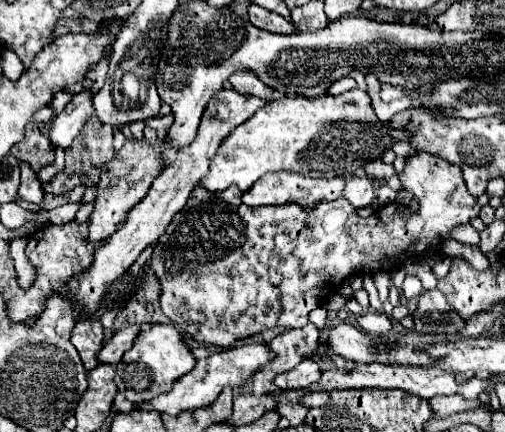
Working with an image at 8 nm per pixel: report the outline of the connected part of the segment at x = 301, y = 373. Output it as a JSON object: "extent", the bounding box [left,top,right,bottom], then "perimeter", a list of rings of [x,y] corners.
{"extent":[273,358,321,390],"perimeter":[[[305,358],[305,362],[299,362],[293,370],[279,374],[273,384],[281,390],[291,390],[291,388],[303,388],[313,382],[317,382],[321,376],[319,364],[313,358]]]}

